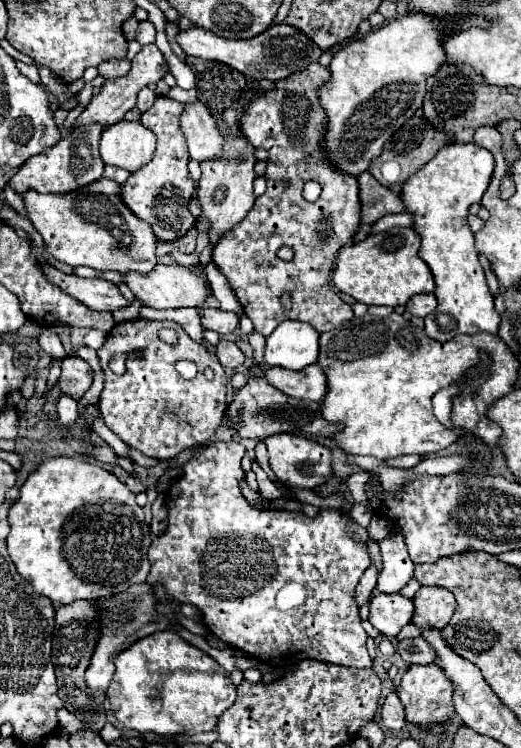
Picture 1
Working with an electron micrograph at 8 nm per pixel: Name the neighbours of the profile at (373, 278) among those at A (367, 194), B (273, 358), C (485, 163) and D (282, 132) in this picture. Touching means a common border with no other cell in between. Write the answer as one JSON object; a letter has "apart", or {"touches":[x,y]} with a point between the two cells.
{"A":{"touches":[363,239]},"B":"apart","C":{"touches":[422,258]},"D":{"touches":[334,264]}}

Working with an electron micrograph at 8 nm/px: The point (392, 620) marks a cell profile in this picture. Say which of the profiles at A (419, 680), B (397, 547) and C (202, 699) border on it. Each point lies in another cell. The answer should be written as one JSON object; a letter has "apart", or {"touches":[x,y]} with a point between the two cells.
{"A":"apart","B":{"touches":[387,592]},"C":"apart"}

